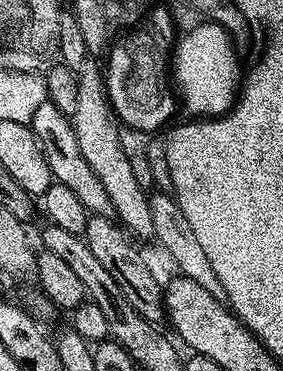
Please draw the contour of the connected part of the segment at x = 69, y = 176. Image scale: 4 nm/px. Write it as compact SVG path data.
M45 101L35 110L30 126L46 157L46 165L50 165L53 180L66 185L66 189L73 190L78 196L78 201L82 201L82 205L89 213L111 216L113 209L110 197L106 195L98 176L90 169L89 162L82 157L82 152L78 149L78 139L75 137L71 118L64 115L62 109L58 109L58 105Z

